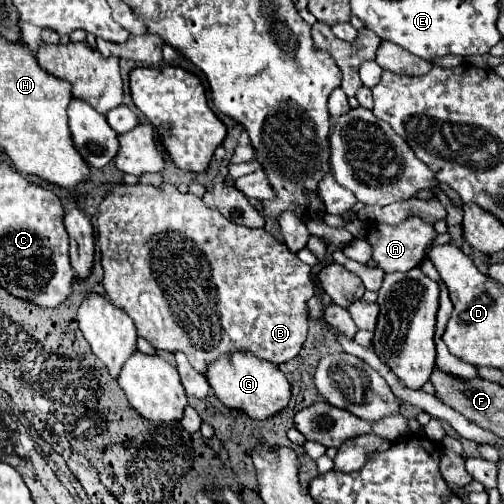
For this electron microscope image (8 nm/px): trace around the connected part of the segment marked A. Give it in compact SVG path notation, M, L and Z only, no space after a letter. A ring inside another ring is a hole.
M407 219L407 223L399 223L395 227L383 225L383 223L367 225L365 241L373 249L371 261L385 273L393 273L393 271L409 271L409 269L417 267L417 263L421 265L423 257L425 257L425 249L433 243L435 237L437 237L437 233L431 223L423 223L421 219Z

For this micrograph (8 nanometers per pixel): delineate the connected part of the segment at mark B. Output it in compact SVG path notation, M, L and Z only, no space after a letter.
M163 183L163 187L155 187L155 185L125 187L125 193L115 197L115 199L109 199L109 195L107 195L105 201L103 201L103 207L99 211L99 217L97 217L97 229L99 229L97 241L99 241L99 249L101 249L101 255L103 255L101 265L103 265L103 271L105 271L103 287L107 291L107 297L111 297L111 301L117 307L127 311L127 315L133 319L133 323L137 327L137 333L141 337L145 337L155 349L165 349L165 351L171 351L171 353L183 351L187 355L189 363L199 373L203 373L207 363L211 363L213 359L227 355L227 353L233 353L233 351L251 351L253 355L267 359L275 365L281 365L281 363L293 359L299 353L299 349L301 349L301 345L307 337L307 321L309 321L307 319L307 299L311 299L311 295L315 295L313 283L309 279L311 267L301 263L297 255L293 255L283 243L279 243L265 229L249 229L249 227L231 223L229 219L219 215L219 211L207 209L205 203L199 197L195 197L189 191L181 193L171 183Z

